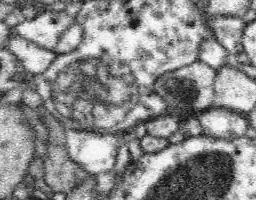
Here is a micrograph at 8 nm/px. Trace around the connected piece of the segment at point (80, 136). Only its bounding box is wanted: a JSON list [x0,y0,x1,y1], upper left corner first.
[65,128,120,176]

